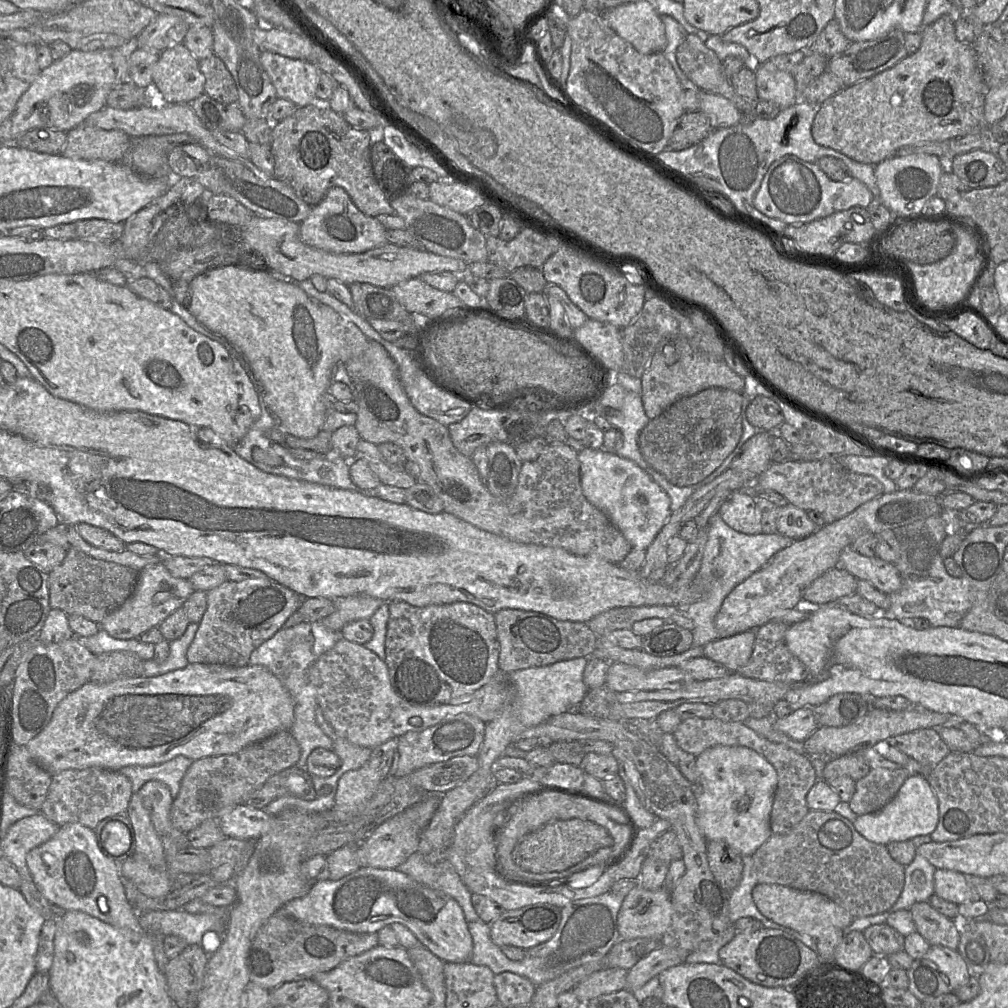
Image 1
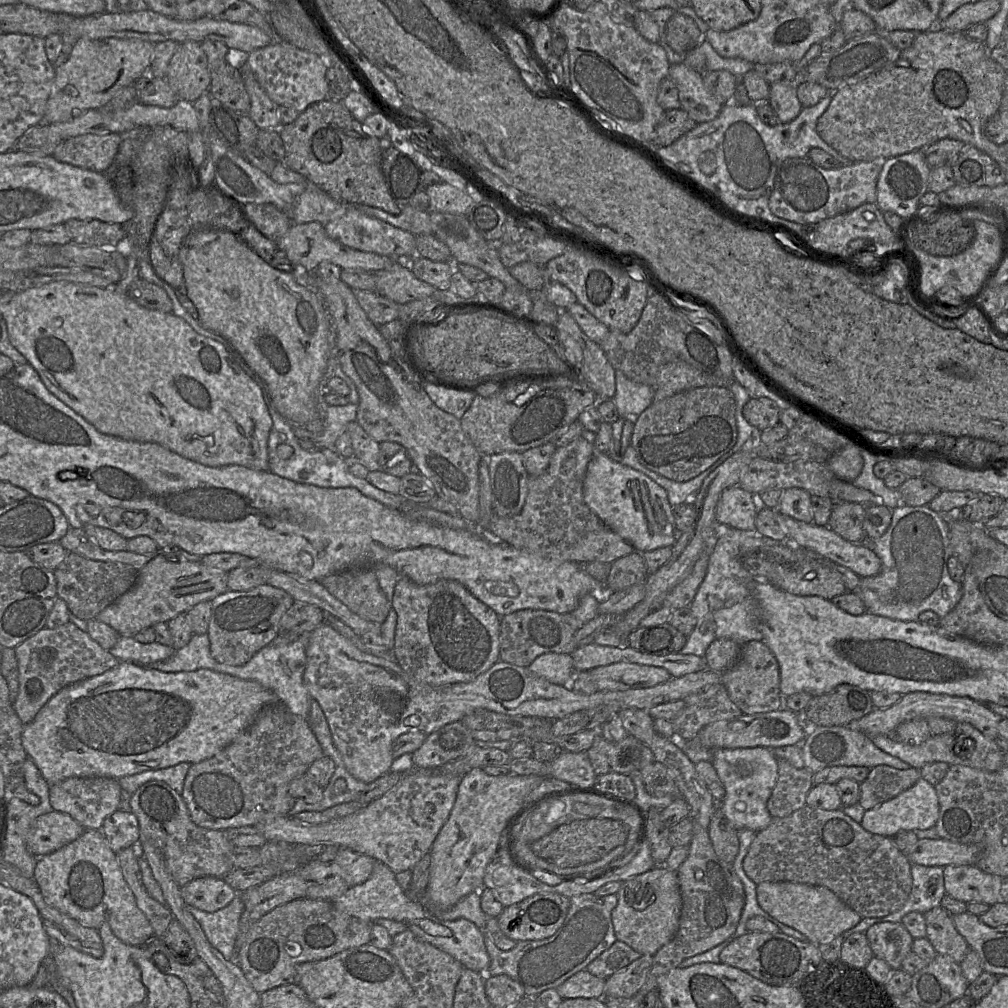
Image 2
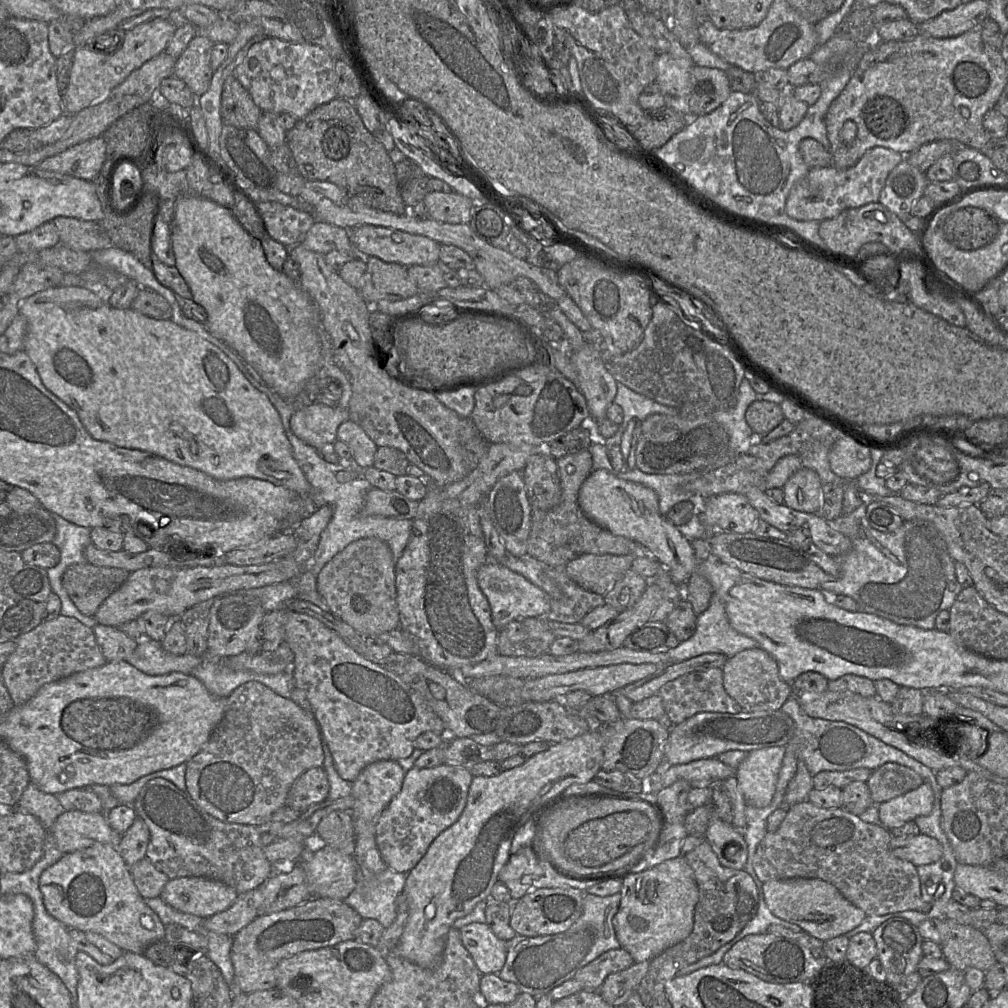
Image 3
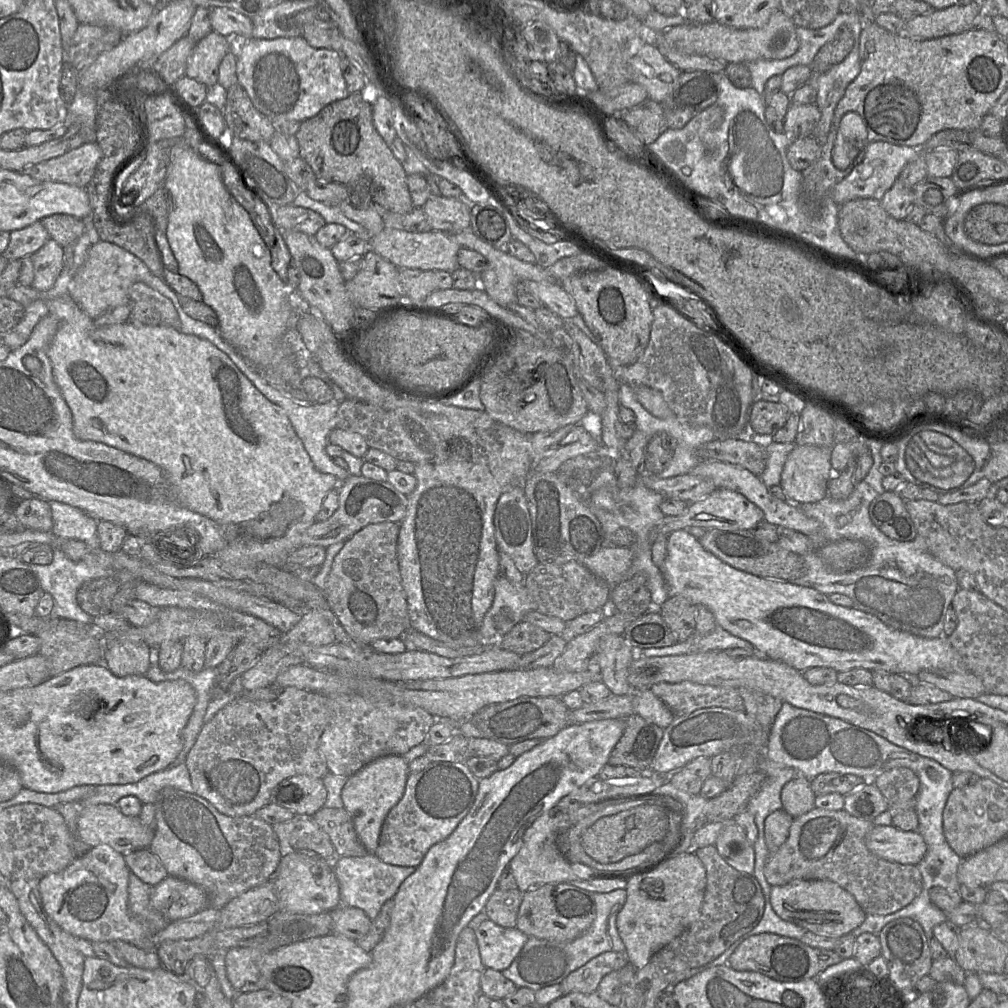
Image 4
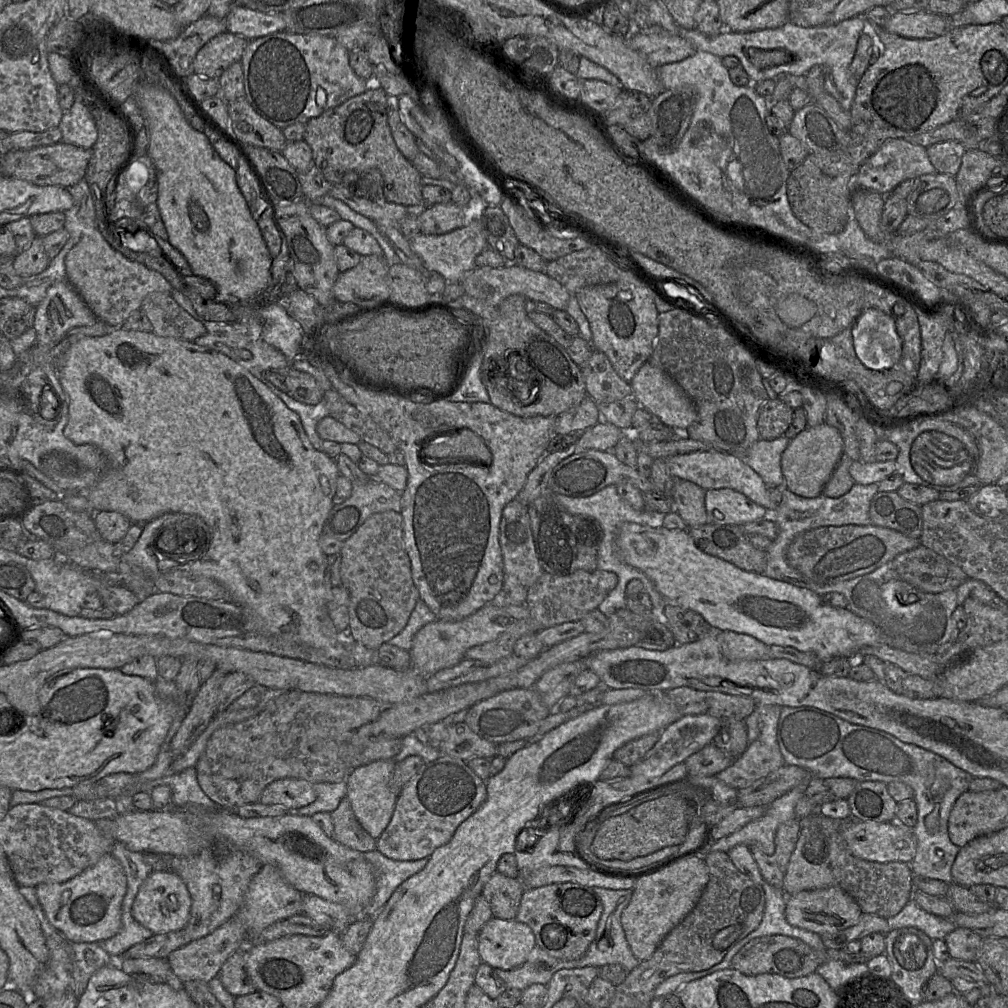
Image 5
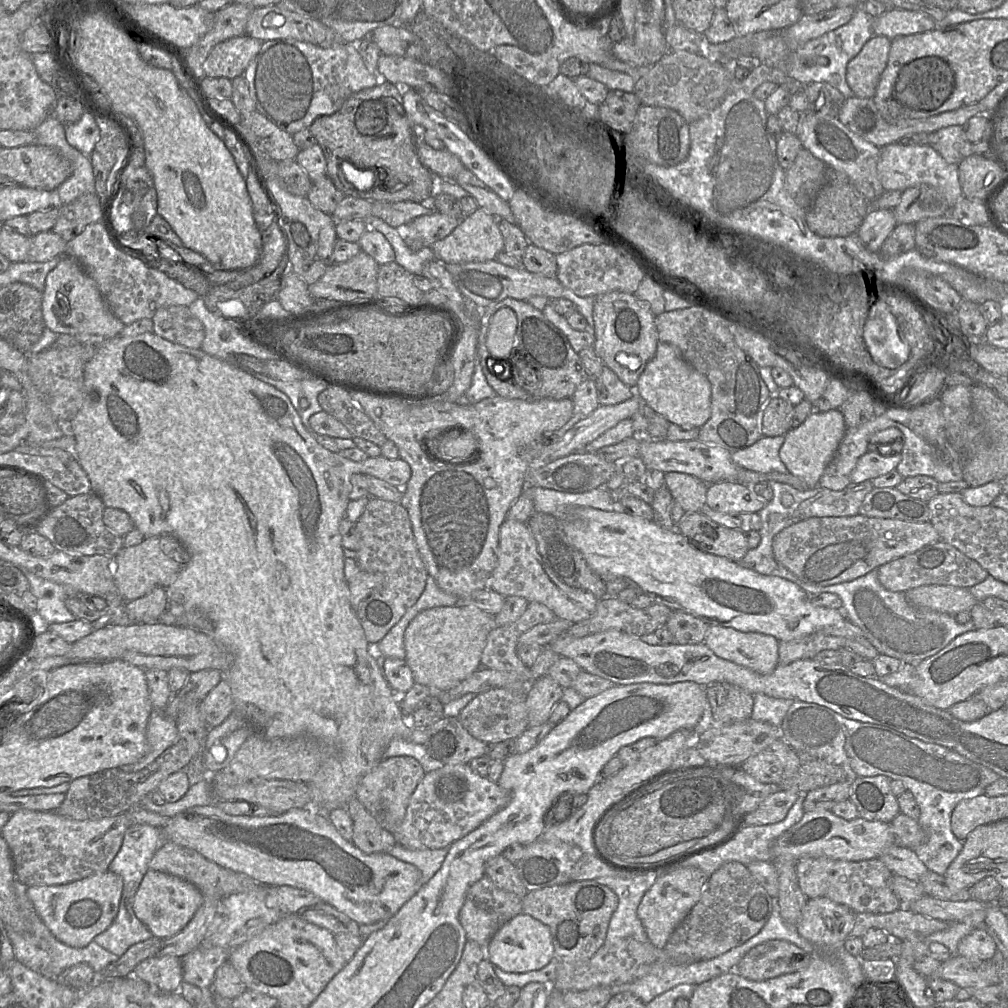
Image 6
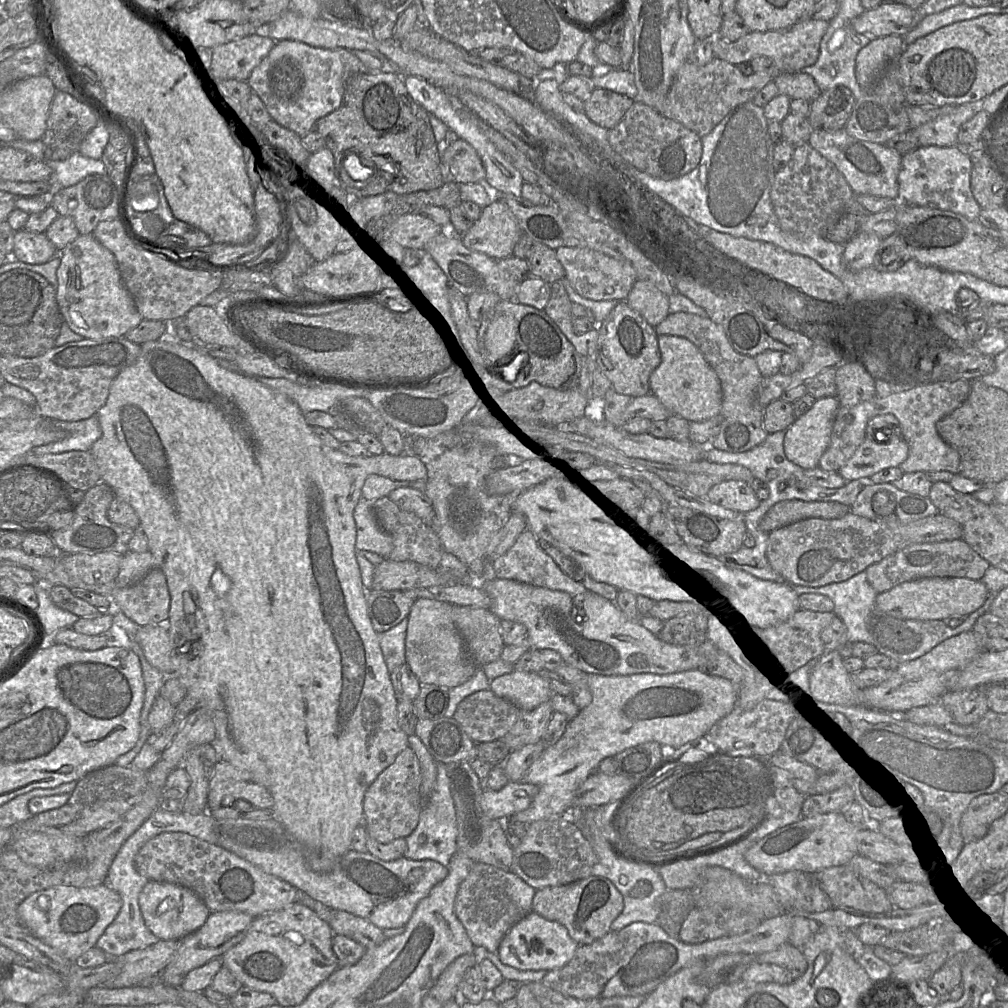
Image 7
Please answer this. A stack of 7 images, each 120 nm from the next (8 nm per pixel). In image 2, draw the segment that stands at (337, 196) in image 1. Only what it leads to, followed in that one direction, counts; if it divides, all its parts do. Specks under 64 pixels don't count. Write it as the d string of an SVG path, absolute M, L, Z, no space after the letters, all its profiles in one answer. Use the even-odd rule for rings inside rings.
M347 211L342 217L325 224L324 229L332 240L355 250L371 252L395 260L411 260L417 256L415 235L360 211Z

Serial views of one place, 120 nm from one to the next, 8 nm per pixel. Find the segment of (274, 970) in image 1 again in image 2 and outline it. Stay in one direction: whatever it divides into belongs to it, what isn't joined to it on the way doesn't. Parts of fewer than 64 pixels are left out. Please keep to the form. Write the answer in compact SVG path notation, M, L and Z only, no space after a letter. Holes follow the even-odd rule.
M292 900L275 907L251 924L245 933L243 945L235 955L235 962L253 989L260 994L281 985L296 983L296 967L301 963L324 960L349 948L369 944L373 924L349 915L329 900Z

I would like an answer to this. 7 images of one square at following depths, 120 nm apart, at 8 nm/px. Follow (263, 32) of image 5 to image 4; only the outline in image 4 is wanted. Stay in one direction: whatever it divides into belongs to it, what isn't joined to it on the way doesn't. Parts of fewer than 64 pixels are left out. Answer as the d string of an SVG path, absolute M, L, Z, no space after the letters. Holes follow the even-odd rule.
M224 7L210 8L209 17L212 31L229 38L251 39L253 23L249 17Z

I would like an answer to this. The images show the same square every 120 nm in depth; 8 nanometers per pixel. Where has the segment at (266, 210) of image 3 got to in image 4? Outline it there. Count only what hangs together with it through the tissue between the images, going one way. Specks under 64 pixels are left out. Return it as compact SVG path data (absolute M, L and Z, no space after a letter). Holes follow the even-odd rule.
M268 205L273 224L278 230L292 230L315 235L326 222L317 212L290 205Z

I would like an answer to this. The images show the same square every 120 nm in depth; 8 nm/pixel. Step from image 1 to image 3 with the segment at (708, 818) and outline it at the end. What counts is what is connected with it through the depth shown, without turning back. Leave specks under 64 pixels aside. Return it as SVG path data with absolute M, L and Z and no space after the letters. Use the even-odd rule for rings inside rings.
M775 746L749 751L735 769L735 777L747 806L763 808L770 804L785 750L784 746Z

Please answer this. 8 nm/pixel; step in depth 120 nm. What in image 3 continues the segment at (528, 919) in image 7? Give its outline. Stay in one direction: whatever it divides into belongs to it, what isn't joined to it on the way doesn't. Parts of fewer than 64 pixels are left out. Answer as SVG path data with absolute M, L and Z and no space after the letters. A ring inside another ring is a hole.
M474 922L459 931L463 946L481 974L498 974L506 961L507 941L497 938L486 923Z

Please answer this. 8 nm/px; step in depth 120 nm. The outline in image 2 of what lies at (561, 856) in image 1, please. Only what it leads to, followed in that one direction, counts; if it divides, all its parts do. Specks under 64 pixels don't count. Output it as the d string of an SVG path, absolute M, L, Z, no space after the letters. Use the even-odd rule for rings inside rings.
M574 794L548 800L527 814L515 829L514 850L529 870L542 870L561 877L587 874L620 862L642 836L643 828L643 815L636 806L593 794Z

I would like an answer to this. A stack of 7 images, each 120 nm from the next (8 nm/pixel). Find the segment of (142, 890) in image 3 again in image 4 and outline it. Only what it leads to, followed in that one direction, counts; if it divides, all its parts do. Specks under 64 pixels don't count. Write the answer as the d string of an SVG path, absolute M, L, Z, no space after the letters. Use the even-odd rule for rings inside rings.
M148 848L130 852L125 860L129 870L152 887L169 875L159 858Z

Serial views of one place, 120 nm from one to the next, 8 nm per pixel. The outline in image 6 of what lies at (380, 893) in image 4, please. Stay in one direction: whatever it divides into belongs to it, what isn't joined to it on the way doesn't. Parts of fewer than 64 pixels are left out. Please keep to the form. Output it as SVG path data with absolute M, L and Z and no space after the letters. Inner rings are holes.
M396 844L387 854L416 866L421 872L422 882L426 883L441 868L447 852L448 847L441 849L411 850Z

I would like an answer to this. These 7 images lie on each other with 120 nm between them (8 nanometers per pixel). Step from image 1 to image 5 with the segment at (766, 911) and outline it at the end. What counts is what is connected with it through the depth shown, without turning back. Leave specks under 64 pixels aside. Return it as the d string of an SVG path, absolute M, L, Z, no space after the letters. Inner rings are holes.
M826 887L804 890L788 895L785 916L792 926L802 928L818 934L833 934L855 925L862 911L856 901L844 890L838 887Z

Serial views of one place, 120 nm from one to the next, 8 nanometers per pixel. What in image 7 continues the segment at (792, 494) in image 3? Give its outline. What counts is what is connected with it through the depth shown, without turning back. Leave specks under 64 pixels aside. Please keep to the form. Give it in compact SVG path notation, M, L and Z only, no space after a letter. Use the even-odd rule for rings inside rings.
M825 397L786 429L784 453L788 460L805 470L819 466L822 454L830 444L833 423L840 408L837 397Z

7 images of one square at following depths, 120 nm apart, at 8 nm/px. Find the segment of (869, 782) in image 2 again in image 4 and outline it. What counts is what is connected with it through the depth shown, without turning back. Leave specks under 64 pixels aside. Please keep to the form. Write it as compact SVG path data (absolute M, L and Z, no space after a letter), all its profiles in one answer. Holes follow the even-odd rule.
M897 767L880 774L874 784L891 805L913 799L919 790L920 781L911 769Z

